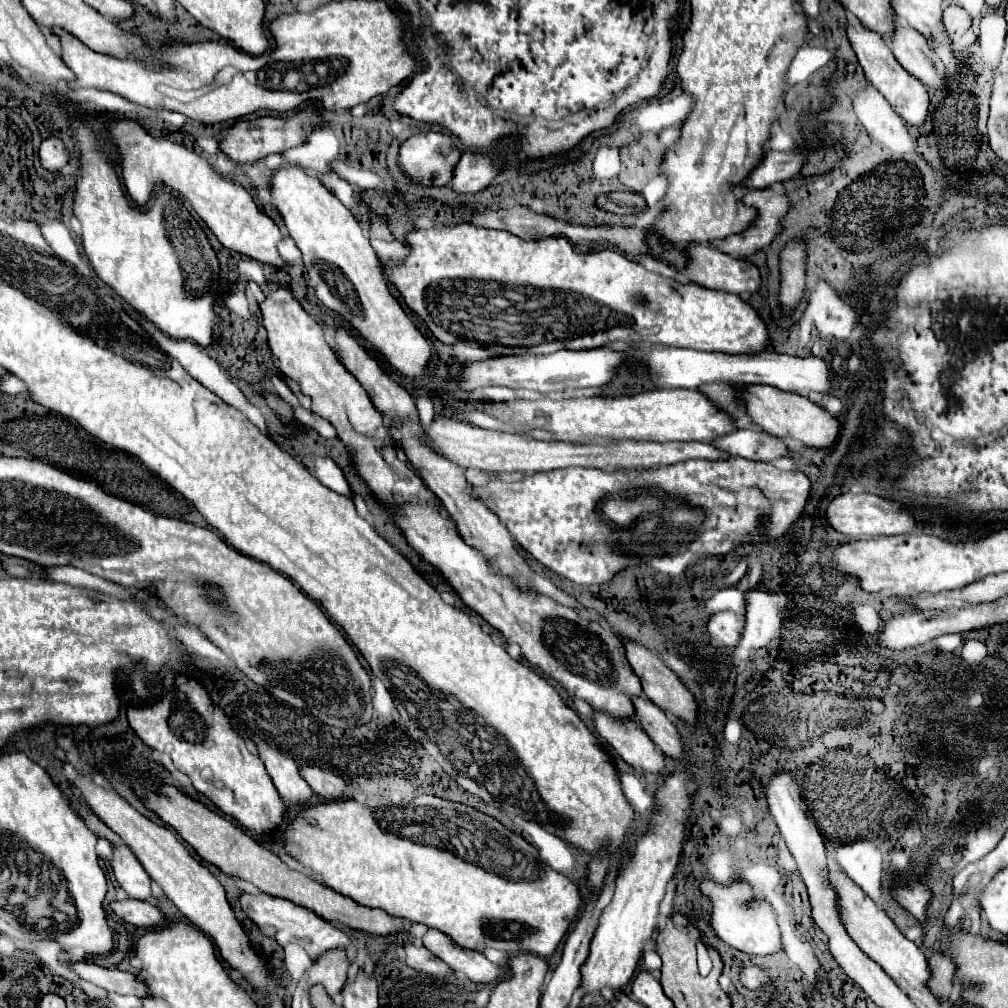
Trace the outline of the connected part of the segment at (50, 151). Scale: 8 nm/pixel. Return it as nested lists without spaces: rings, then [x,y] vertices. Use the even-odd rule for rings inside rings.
[[[49,137],[49,139],[43,139],[41,149],[39,149],[39,157],[41,157],[41,165],[45,169],[59,171],[61,165],[67,165],[69,151],[67,151],[67,147],[63,145],[61,139]]]

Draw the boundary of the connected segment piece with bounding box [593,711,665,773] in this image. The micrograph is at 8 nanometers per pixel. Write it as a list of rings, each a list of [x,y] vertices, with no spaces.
[[[595,711],[595,727],[599,735],[635,769],[645,773],[663,773],[665,771],[665,755],[663,751],[649,739],[649,735],[637,727],[631,719],[615,719],[607,713]]]

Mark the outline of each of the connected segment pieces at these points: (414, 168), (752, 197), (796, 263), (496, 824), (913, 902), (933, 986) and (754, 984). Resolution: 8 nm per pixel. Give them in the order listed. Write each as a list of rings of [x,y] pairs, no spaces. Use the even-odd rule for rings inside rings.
[[[437,131],[409,137],[399,151],[401,169],[423,185],[449,183],[459,159],[461,151],[451,147],[449,133]]]
[[[747,189],[743,195],[743,203],[759,209],[759,219],[743,233],[731,235],[723,241],[715,241],[713,245],[725,253],[741,253],[745,257],[761,251],[773,243],[773,239],[781,233],[781,219],[789,213],[791,201],[785,191],[775,189]]]
[[[789,243],[781,251],[781,293],[779,301],[785,309],[793,309],[805,291],[805,247]]]
[[[419,795],[415,797],[411,803],[399,807],[399,805],[391,805],[385,809],[375,809],[375,807],[367,807],[363,803],[357,803],[353,799],[345,799],[345,801],[331,801],[331,803],[321,803],[321,805],[311,805],[311,807],[303,807],[297,815],[297,819],[293,823],[287,825],[285,831],[285,839],[287,839],[287,853],[297,859],[303,867],[311,869],[315,875],[321,875],[325,885],[355,899],[361,905],[367,907],[377,907],[383,911],[389,911],[389,915],[395,917],[405,917],[413,923],[425,923],[431,929],[439,929],[443,933],[447,933],[453,941],[457,941],[461,947],[465,949],[475,949],[475,951],[485,951],[487,947],[491,949],[499,949],[505,951],[509,955],[521,955],[521,953],[533,953],[537,957],[543,959],[551,959],[557,951],[557,945],[561,943],[561,939],[565,937],[565,933],[569,931],[569,925],[577,919],[579,909],[583,905],[583,895],[579,891],[579,887],[563,877],[561,873],[553,871],[549,865],[545,865],[539,857],[539,851],[527,843],[521,835],[513,833],[511,829],[507,829],[501,821],[469,807],[463,803],[455,803],[455,801],[447,801],[435,795]]]
[[[897,885],[893,889],[893,897],[915,917],[919,919],[921,923],[927,919],[927,913],[925,913],[925,907],[931,899],[931,891],[925,887],[925,885],[907,885],[907,887],[901,887]]]
[[[941,949],[933,951],[929,957],[929,967],[933,971],[933,977],[929,979],[929,989],[941,999],[941,1001],[951,1001],[953,999],[953,979],[957,965],[953,963],[953,957]]]
[[[745,967],[741,971],[741,983],[745,987],[749,987],[749,989],[765,989],[769,979],[767,979],[767,975],[759,967]]]

